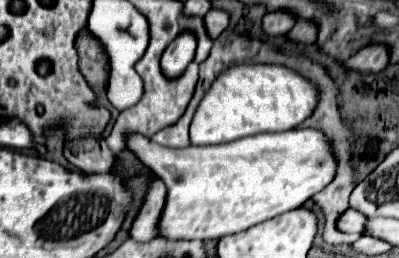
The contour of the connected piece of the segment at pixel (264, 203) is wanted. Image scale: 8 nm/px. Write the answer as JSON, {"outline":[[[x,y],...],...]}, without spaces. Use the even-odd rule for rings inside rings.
{"outline":[[[295,128],[289,132],[265,132],[219,146],[165,148],[143,134],[127,134],[127,148],[149,166],[167,186],[167,202],[161,214],[159,230],[169,240],[219,240],[227,234],[243,232],[259,222],[271,220],[283,212],[301,208],[311,196],[321,192],[337,172],[333,140],[321,130]]]}

